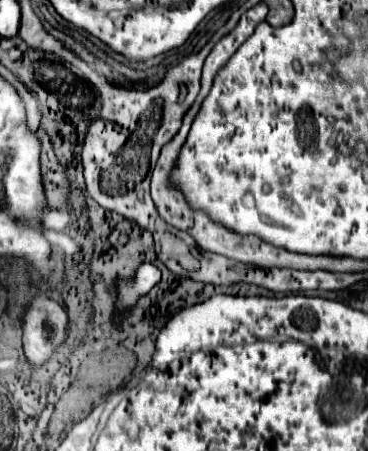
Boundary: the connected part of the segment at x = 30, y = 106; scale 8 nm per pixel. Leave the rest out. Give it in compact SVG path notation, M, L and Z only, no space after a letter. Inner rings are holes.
M27 89L23 93L19 93L19 97L25 103L25 111L27 111L27 117L29 117L29 127L33 131L37 131L37 123L39 123L39 117L41 117L39 109L37 109L37 99L33 99Z

